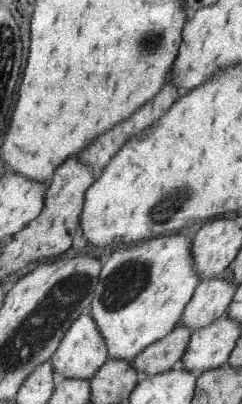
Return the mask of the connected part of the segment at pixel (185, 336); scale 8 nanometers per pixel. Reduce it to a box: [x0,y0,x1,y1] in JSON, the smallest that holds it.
[132,324,194,376]

